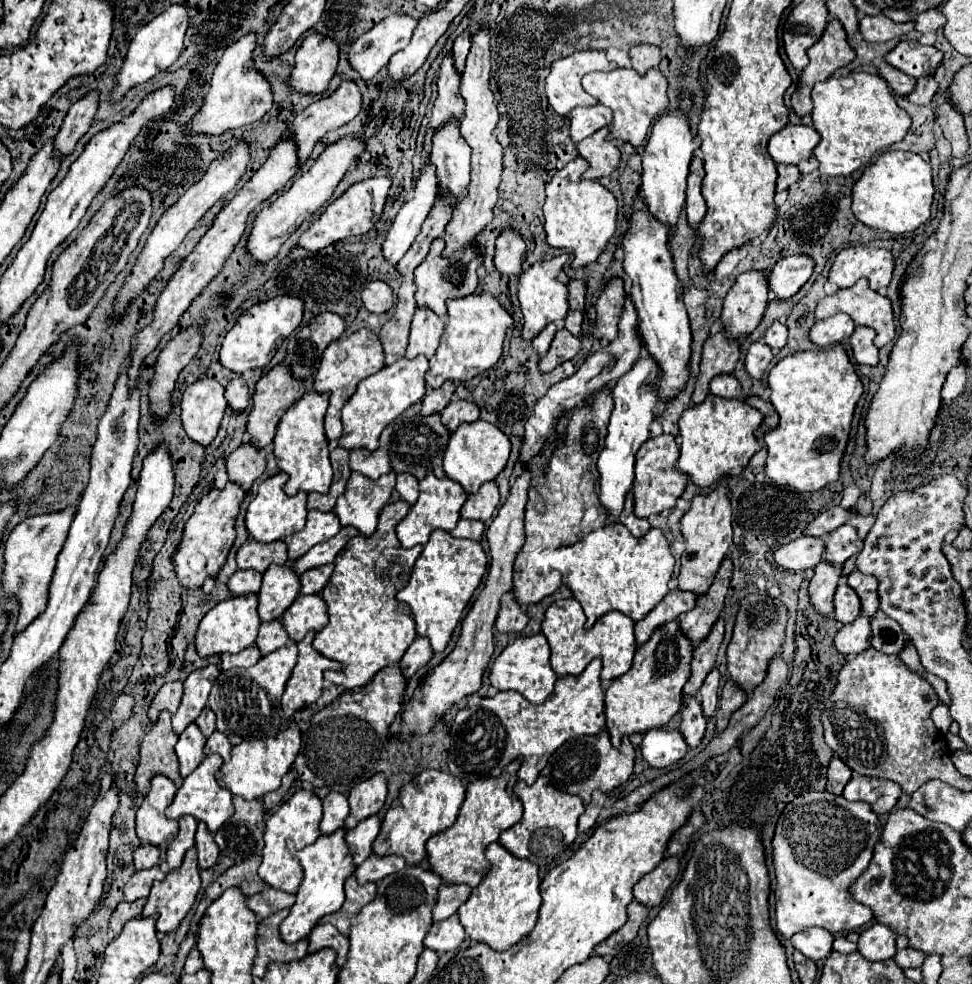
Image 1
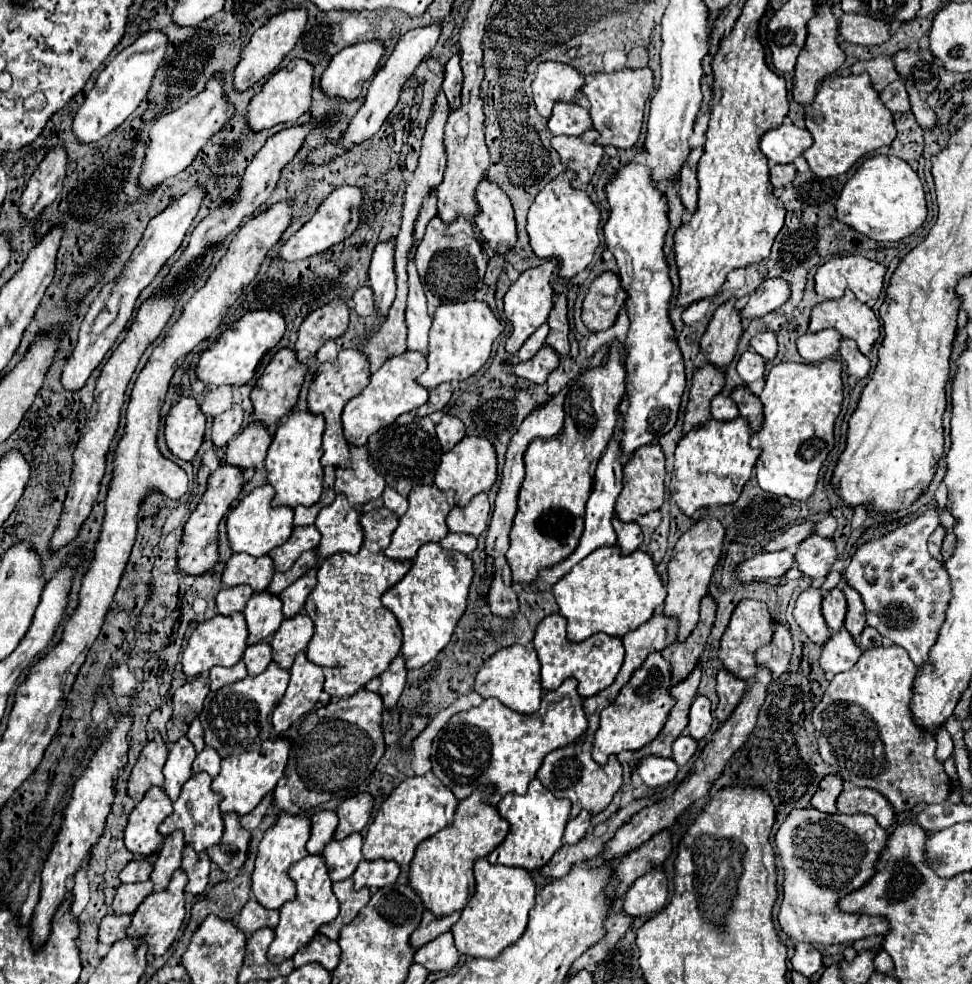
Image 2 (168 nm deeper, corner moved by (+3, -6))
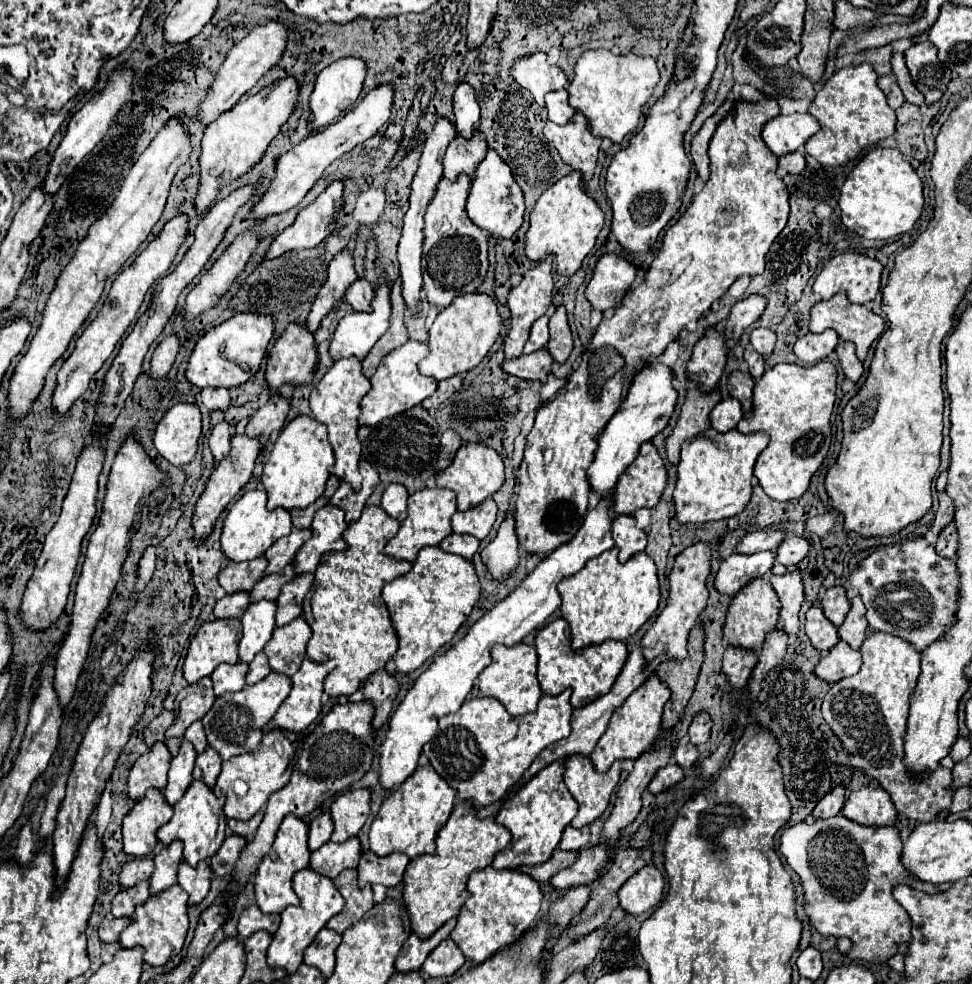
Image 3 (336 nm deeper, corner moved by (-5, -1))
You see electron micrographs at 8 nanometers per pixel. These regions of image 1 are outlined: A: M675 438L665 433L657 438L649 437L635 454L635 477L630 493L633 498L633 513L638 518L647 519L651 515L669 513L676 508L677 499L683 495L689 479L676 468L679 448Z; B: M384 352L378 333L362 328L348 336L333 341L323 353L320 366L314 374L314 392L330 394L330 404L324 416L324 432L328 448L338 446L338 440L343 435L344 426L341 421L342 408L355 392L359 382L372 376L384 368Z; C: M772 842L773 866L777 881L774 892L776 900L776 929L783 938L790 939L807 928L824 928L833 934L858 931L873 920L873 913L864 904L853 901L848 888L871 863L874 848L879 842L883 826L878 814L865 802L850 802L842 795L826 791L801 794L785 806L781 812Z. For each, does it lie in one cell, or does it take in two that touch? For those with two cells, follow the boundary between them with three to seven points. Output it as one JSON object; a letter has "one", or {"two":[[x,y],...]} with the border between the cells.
{"A":"one","B":"one","C":"one"}

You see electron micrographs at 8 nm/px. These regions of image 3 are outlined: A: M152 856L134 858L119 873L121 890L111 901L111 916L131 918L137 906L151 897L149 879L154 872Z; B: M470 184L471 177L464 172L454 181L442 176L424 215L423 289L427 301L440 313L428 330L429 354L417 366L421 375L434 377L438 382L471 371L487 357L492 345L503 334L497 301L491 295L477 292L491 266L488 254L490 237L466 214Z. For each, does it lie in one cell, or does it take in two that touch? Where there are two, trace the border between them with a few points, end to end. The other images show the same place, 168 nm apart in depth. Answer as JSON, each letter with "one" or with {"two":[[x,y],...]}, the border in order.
{"A":{"two":[[148,880],[142,879],[131,886],[121,888]]},"B":{"two":[[476,292],[458,295],[440,310]]}}

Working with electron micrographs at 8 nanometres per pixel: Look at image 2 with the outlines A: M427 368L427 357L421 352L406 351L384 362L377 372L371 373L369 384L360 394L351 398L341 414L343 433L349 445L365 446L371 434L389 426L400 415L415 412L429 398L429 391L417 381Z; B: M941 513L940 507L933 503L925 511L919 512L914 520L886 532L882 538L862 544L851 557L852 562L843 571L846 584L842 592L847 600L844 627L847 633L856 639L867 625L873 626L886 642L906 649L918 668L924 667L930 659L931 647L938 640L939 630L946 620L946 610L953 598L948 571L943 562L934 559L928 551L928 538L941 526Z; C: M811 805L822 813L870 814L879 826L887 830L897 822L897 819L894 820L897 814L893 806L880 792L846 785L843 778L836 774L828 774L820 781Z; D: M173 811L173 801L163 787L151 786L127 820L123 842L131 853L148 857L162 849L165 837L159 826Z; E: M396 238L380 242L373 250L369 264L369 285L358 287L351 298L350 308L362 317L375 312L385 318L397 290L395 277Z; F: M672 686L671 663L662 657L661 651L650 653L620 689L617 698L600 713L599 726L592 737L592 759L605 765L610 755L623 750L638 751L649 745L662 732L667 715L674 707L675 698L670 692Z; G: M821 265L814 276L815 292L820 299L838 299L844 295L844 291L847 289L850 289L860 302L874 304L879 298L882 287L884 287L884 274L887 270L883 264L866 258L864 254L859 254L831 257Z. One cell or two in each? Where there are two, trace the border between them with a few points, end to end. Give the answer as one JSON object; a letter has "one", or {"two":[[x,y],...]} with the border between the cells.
{"A":"one","B":{"two":[[846,583],[851,585],[861,597],[865,608],[866,625]]},"C":{"two":[[846,785],[837,797],[837,810]]},"D":"one","E":{"two":[[369,284],[373,298],[377,312]]},"F":"one","G":"one"}

